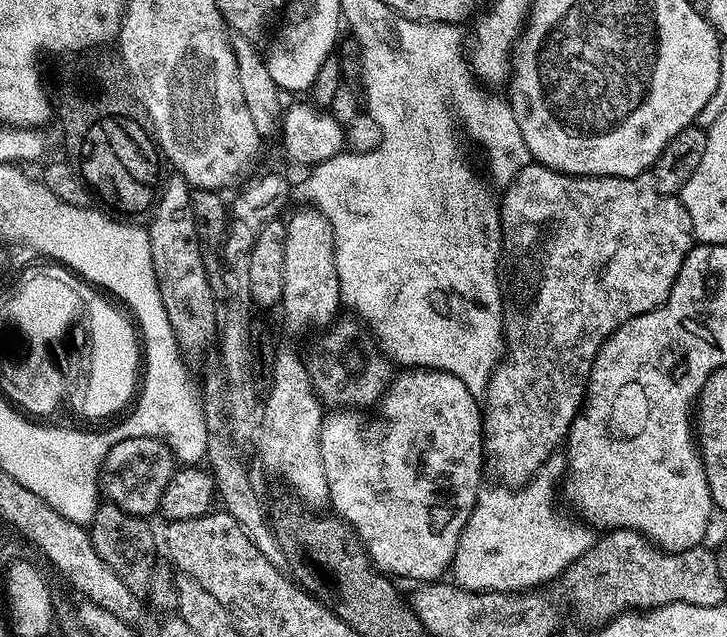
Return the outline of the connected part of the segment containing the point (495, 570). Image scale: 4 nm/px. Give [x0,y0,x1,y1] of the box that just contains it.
[450,482,594,592]

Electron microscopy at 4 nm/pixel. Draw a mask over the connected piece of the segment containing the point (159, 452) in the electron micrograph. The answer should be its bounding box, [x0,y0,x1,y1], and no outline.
[98,436,177,518]

